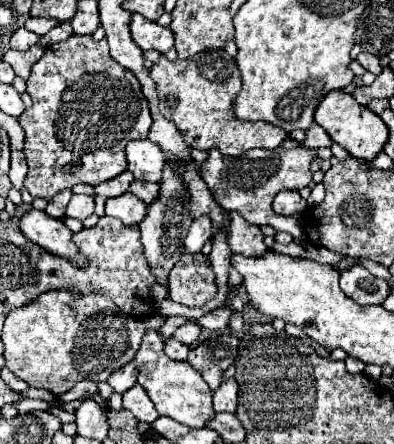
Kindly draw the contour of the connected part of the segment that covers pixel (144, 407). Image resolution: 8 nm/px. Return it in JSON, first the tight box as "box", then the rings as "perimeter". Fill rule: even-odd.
{"box":[123,383,159,423],"perimeter":[[[139,383],[123,393],[123,409],[131,411],[139,421],[145,421],[145,423],[151,423],[159,417],[157,409],[153,407],[151,399],[147,397],[145,389]]]}

